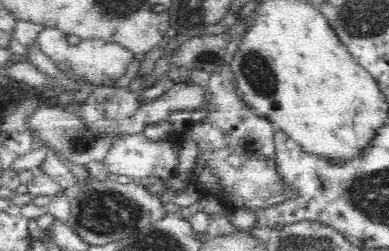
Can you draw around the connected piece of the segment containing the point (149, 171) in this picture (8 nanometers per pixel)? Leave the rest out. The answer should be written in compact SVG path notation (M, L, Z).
M128 136L106 156L104 165L108 172L141 179L156 177L170 180L178 164L176 143L170 138L162 142L152 142L142 136Z

